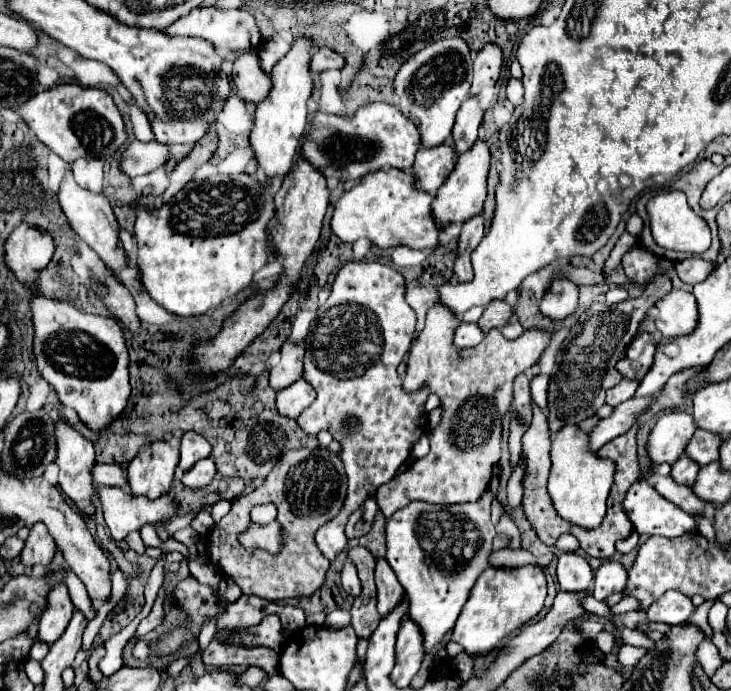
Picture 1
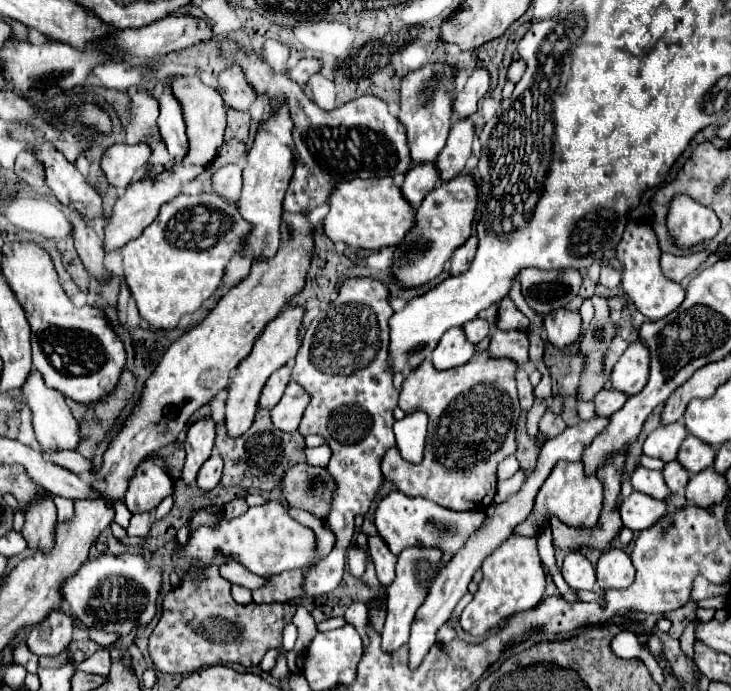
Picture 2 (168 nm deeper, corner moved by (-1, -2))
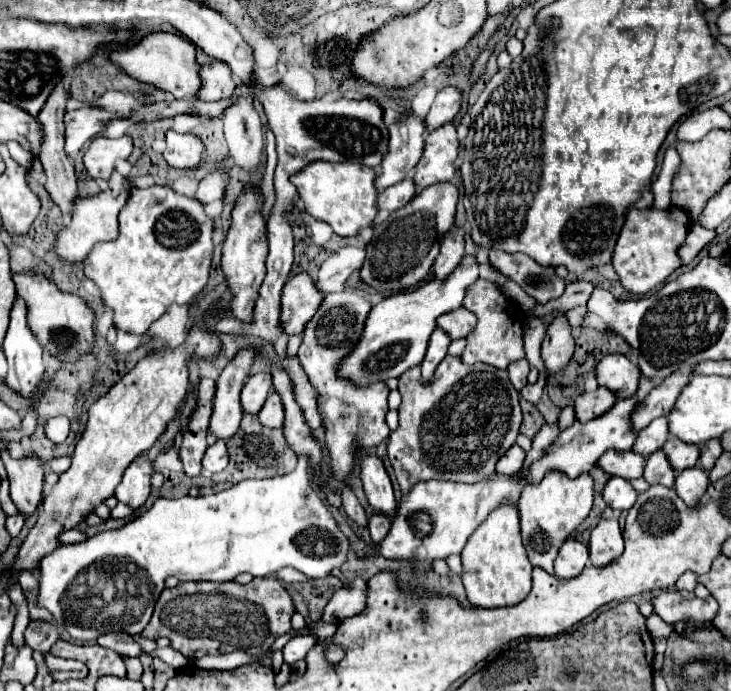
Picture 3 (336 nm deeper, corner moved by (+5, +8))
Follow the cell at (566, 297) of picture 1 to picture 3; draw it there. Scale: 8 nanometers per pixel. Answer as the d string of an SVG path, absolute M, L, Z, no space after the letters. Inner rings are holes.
M556 316L548 328L546 336L542 340L542 360L546 364L548 372L562 370L568 360L574 354L574 338L572 338L572 326L566 316Z

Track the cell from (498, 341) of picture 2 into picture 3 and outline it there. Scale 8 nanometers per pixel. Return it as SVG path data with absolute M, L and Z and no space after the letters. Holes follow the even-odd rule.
M478 280L474 288L464 298L464 308L476 314L478 322L470 336L466 336L466 348L462 352L462 360L466 364L486 362L494 368L508 368L510 362L524 358L524 328L518 310L508 302L508 298L496 288L496 284L488 280Z

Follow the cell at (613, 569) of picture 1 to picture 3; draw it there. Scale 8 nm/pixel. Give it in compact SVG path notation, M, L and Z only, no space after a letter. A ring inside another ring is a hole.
M600 520L600 524L590 534L588 550L590 562L596 568L604 568L610 562L618 560L618 556L622 556L624 552L624 540L618 528L618 520Z

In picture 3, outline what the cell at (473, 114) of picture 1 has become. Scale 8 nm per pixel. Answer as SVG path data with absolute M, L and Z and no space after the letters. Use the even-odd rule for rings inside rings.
M448 122L426 136L422 160L416 164L414 182L418 188L426 188L436 182L452 182L456 176L456 158L460 142L456 136L456 124Z

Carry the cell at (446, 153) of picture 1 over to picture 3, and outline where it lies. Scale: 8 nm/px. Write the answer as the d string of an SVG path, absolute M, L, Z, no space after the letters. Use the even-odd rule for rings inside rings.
M406 178L378 194L378 208L382 212L394 212L406 206L414 198L414 194L416 194L416 184L412 178Z

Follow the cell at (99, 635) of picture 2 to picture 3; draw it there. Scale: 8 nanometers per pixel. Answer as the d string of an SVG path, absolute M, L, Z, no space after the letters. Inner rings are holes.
M112 632L112 634L98 636L98 644L118 652L120 656L140 656L142 652L142 648L134 642L134 638L124 632Z

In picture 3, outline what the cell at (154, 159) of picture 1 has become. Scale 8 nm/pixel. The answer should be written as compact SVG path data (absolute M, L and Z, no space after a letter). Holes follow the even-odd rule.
M96 136L84 154L84 166L92 178L108 180L114 172L116 160L128 160L132 148L134 144L130 136L122 136L118 140Z

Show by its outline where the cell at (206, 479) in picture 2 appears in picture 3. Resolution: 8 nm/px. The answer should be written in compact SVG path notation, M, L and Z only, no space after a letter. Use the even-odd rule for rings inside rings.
M218 440L216 444L208 446L204 458L202 458L202 470L206 474L216 474L222 472L228 464L228 452L226 452L226 444L224 440Z

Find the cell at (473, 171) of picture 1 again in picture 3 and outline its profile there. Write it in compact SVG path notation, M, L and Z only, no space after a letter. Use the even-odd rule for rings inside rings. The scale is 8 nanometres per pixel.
M438 182L422 188L404 208L392 212L380 226L382 234L378 234L376 226L372 242L366 246L368 256L360 270L362 280L384 296L422 284L440 252L444 234L454 226L458 198L458 188L452 182Z

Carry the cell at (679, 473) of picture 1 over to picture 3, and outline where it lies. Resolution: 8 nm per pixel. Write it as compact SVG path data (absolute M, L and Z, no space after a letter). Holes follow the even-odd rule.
M662 450L654 452L648 456L646 460L646 468L644 468L644 480L650 484L662 484L662 486L674 486L674 468L670 466L666 454Z

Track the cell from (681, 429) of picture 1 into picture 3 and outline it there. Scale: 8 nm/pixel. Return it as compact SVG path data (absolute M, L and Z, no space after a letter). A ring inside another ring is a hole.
M662 416L658 420L650 422L644 430L638 432L638 438L636 438L636 444L634 444L632 450L642 454L642 456L650 456L652 452L656 452L656 450L660 450L664 446L668 436L670 436L668 418Z

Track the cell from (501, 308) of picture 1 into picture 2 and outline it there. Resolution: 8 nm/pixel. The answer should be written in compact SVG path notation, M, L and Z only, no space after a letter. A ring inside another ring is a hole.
M476 318L476 320L472 320L472 322L466 322L466 324L462 326L462 330L464 330L468 342L478 344L480 340L484 340L484 338L488 336L488 322L482 320L482 318Z

